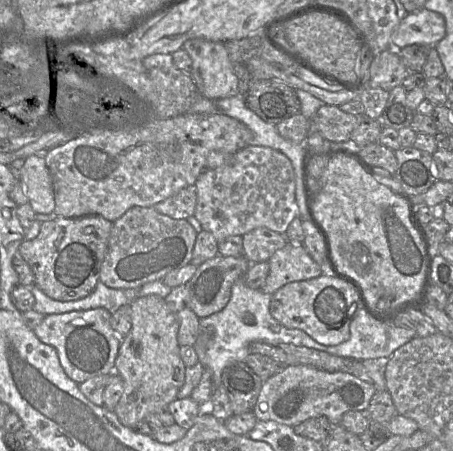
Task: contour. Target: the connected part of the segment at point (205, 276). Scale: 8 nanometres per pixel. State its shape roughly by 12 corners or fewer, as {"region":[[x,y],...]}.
{"region":[[220,254],[186,283],[192,311],[203,319],[224,309],[250,265]]}

